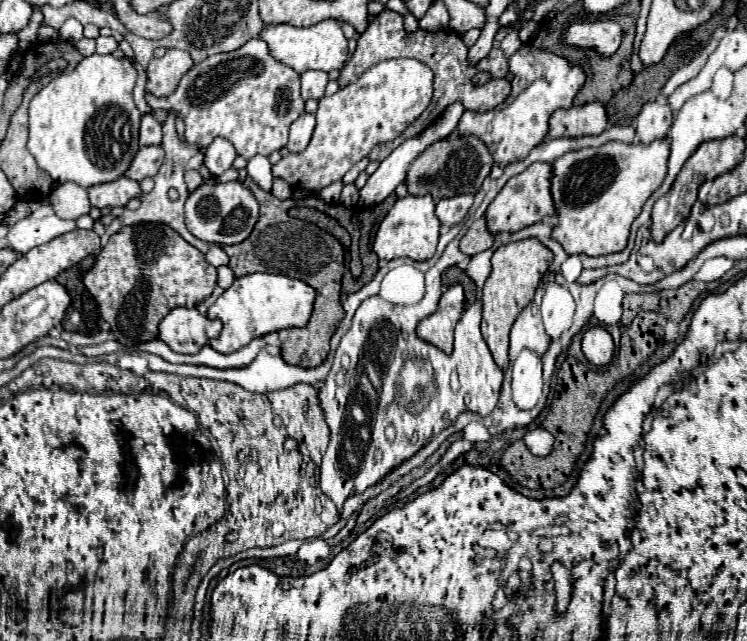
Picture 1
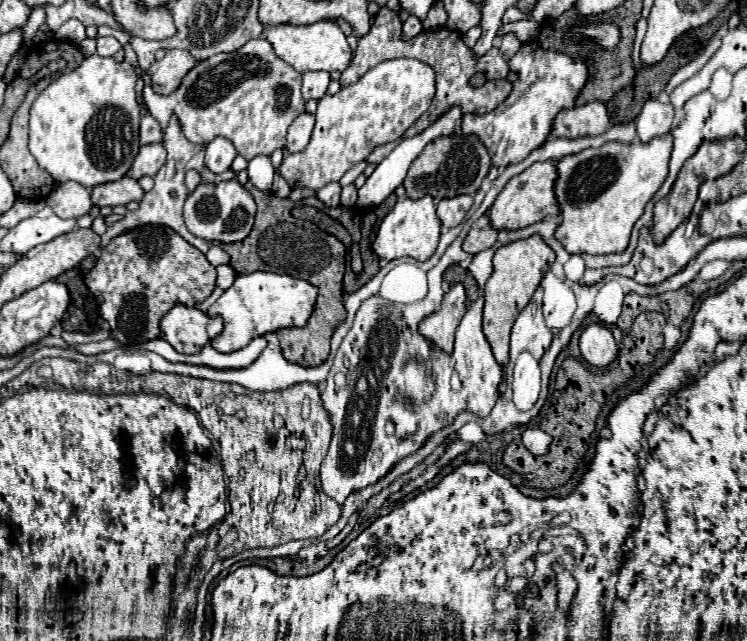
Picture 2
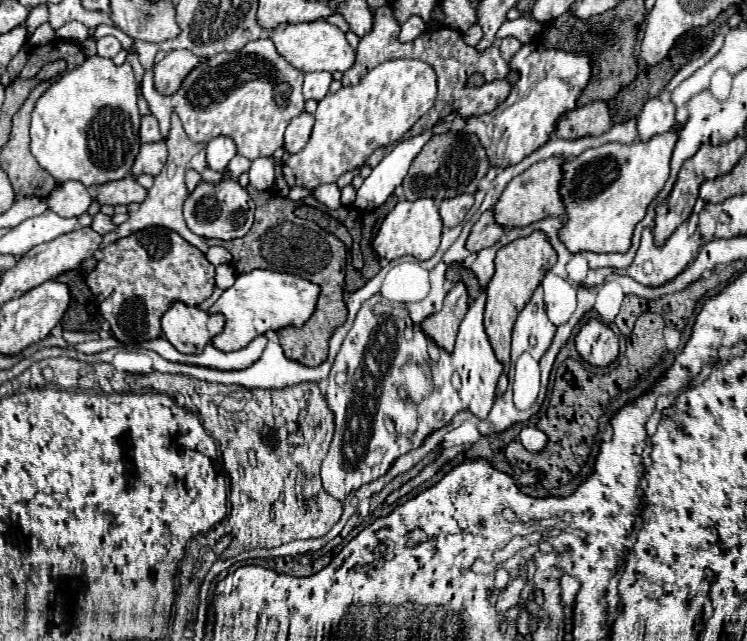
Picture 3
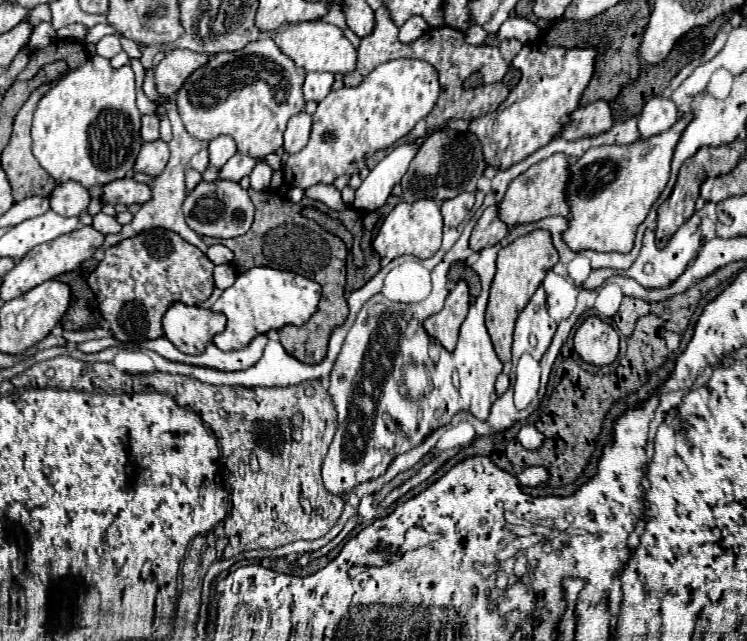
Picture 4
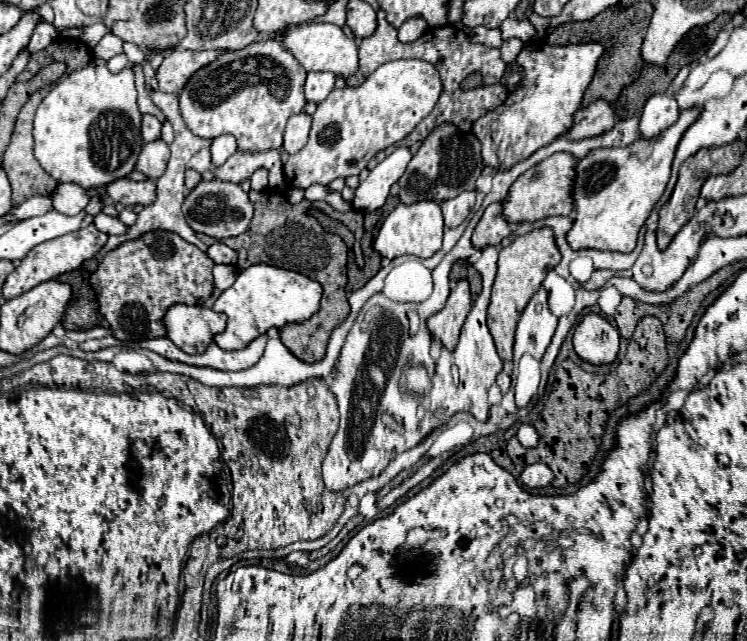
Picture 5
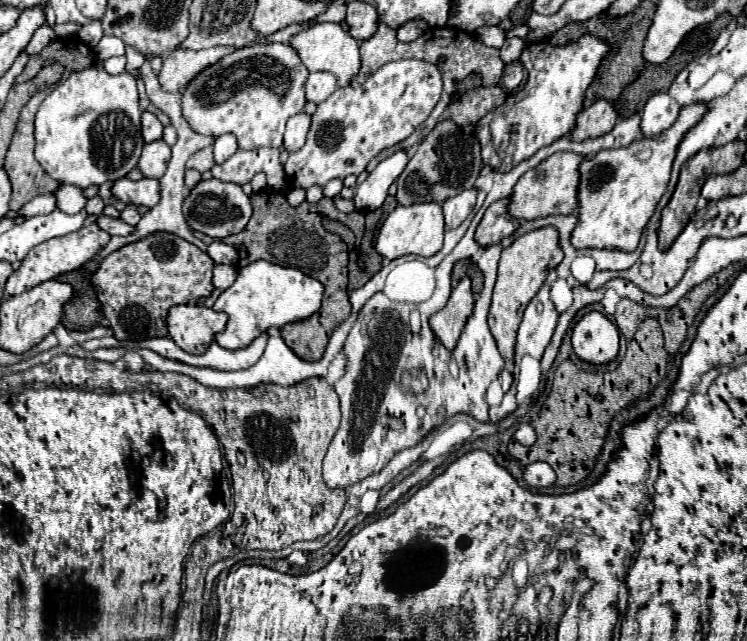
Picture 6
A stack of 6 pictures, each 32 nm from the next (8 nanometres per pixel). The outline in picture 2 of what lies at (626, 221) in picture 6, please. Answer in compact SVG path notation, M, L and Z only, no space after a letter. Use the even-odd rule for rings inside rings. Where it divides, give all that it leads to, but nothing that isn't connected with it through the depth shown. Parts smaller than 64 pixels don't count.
M660 136L648 144L622 144L622 142L606 142L600 148L586 148L578 154L568 154L556 162L558 178L554 182L554 194L562 212L562 222L556 228L554 236L562 242L568 254L612 254L624 252L630 240L630 232L634 222L642 216L646 202L654 196L654 192L662 186L668 176L668 160L672 152L672 136ZM604 174L604 188L600 186L600 176Z

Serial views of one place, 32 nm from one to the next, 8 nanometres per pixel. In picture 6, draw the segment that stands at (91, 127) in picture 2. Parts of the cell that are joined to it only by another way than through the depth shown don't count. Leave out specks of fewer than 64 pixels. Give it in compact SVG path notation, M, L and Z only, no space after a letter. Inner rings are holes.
M94 60L92 66L80 72L72 72L68 80L60 82L40 104L34 122L36 160L60 184L76 184L80 188L88 188L120 180L138 164L144 146L140 134L140 114L142 112L138 108L136 78L128 70L124 70L118 76L112 76L104 70L102 60Z

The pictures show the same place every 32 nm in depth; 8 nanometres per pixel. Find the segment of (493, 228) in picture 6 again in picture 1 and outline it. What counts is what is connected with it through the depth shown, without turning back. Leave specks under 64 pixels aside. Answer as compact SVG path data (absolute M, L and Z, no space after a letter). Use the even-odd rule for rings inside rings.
M480 218L462 236L460 252L464 252L466 256L474 256L474 254L480 254L480 252L488 250L492 246L492 242L494 242L494 236L486 230L484 218Z

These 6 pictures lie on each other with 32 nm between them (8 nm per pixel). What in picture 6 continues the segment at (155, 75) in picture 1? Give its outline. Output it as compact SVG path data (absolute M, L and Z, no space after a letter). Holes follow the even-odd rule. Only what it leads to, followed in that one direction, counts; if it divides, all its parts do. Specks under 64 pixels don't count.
M176 48L164 58L162 70L158 74L160 86L166 92L182 92L186 84L206 66L220 60L224 54L234 52L234 48L210 48L210 50L184 50Z

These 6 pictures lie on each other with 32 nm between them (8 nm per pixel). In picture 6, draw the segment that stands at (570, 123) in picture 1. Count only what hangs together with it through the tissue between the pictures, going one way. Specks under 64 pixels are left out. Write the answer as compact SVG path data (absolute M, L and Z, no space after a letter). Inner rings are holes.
M596 100L592 106L584 108L576 116L576 126L570 132L570 138L580 142L588 138L602 136L614 128L616 122L616 110L606 100Z

